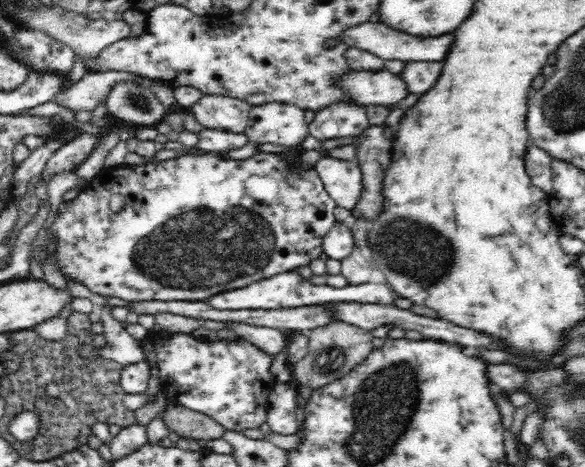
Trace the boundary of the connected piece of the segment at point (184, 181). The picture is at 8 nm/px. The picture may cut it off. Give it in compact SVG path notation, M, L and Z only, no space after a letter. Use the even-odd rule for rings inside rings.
M259 153L245 160L232 160L217 158L211 154L191 156L183 154L169 160L150 163L140 166L106 166L103 167L93 181L82 189L80 195L71 201L59 205L57 213L51 225L44 228L46 236L41 246L42 254L29 256L29 263L36 258L42 266L50 258L64 276L65 280L74 281L87 287L93 293L105 297L119 297L129 302L138 301L201 301L212 295L229 291L267 279L286 271L297 270L303 265L308 265L314 259L319 258L323 252L323 237L335 225L335 208L338 205L325 191L323 183L319 178L316 168L311 168L303 175L298 175L295 170L287 166L281 154ZM53 245L52 253L48 252L48 246Z

